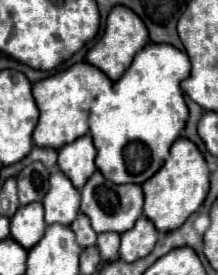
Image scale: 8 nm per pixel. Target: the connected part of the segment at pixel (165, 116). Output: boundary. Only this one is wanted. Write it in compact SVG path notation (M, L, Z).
M149 43L135 55L125 75L113 83L113 89L93 101L89 131L97 147L95 165L107 181L143 185L159 171L189 117L179 85L189 73L191 63L183 51L167 43Z

